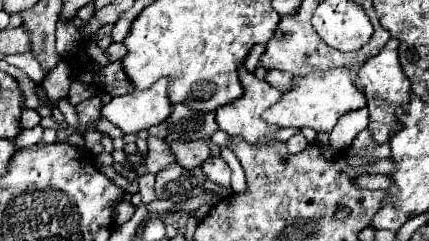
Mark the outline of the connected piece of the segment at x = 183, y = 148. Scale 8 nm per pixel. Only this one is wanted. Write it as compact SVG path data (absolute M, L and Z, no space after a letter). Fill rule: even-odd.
M198 139L198 141L186 141L186 143L184 141L174 141L170 145L170 149L176 155L178 165L188 169L188 171L200 167L210 157L210 147L202 139Z

